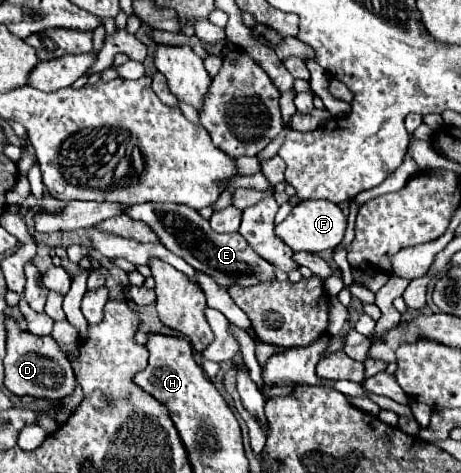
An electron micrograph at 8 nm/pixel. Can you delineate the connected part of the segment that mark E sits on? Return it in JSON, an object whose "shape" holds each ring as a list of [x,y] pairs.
{"shape":[[[142,203],[142,205],[132,205],[126,207],[124,213],[136,221],[146,223],[156,237],[160,237],[160,243],[184,259],[188,265],[192,265],[196,271],[210,275],[218,285],[230,287],[230,285],[240,285],[240,287],[252,287],[260,281],[276,281],[274,267],[264,261],[240,233],[226,233],[220,235],[210,229],[210,223],[200,217],[200,213],[192,207],[186,205],[176,205],[176,203]]]}

